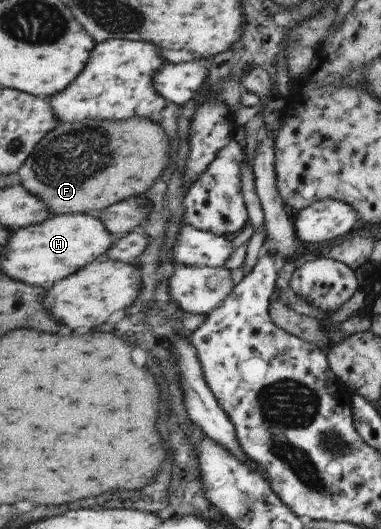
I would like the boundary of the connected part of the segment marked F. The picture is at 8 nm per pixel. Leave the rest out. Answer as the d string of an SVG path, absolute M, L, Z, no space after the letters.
M147 119L61 122L39 139L16 175L25 191L35 197L41 195L40 200L51 215L96 214L111 204L131 201L149 189L167 163L167 142L163 129Z

